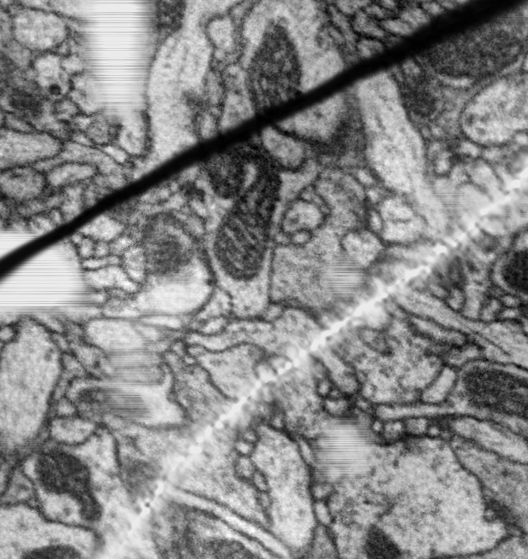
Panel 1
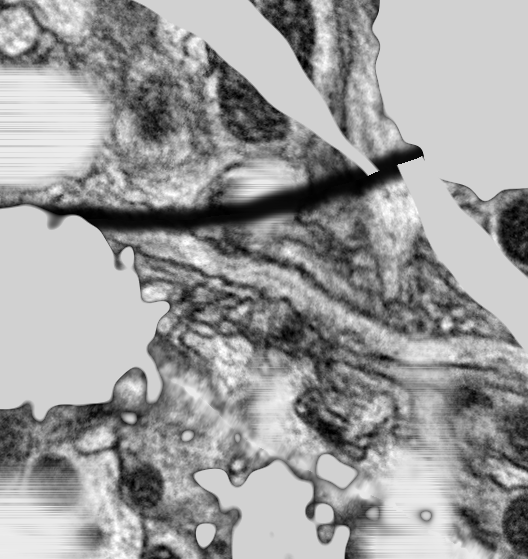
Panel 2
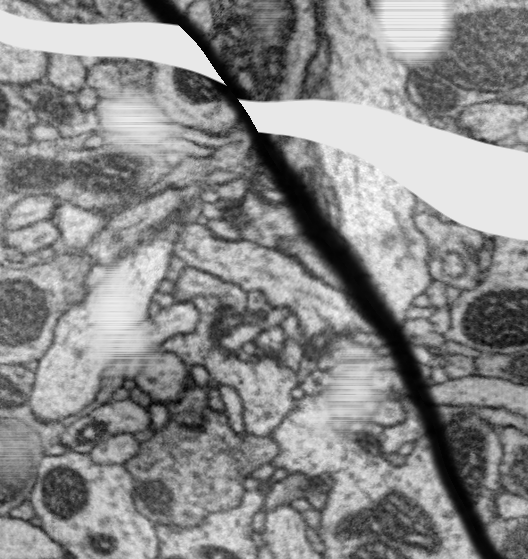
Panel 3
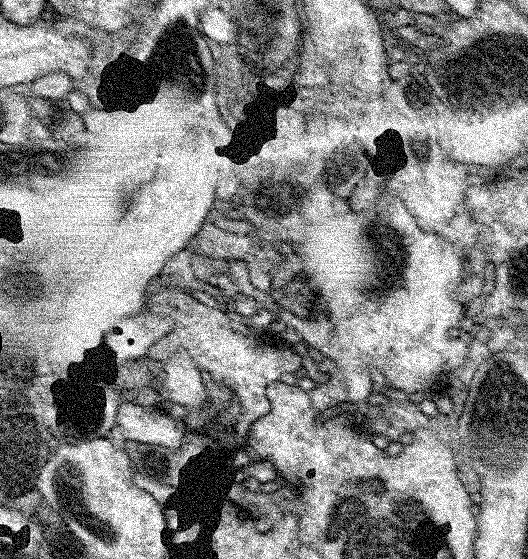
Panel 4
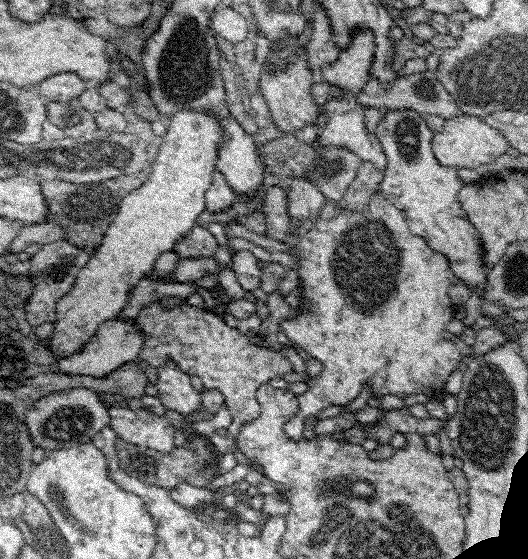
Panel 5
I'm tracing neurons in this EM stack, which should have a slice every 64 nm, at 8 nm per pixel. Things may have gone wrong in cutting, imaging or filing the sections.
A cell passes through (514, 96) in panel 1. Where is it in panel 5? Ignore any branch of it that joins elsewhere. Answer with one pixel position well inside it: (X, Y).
(468, 142)

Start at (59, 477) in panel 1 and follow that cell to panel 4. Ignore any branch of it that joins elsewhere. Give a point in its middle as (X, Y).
(125, 531)

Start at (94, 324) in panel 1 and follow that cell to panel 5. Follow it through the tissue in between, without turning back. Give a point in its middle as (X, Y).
(175, 389)

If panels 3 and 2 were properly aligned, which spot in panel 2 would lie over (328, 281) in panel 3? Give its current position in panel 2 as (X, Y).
(283, 262)

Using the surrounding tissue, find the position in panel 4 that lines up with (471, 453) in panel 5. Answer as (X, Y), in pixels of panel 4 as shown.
(481, 450)

